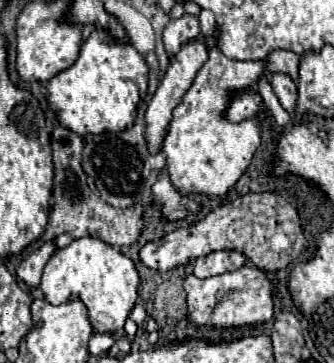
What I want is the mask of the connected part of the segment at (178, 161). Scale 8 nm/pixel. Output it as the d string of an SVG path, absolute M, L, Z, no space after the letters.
M217 46L209 52L209 60L199 70L181 104L173 110L173 120L163 140L161 152L165 152L169 176L177 190L223 196L247 170L261 144L261 122L259 118L245 118L235 124L225 116L231 94L249 90L261 76L269 76L267 62L231 60Z

